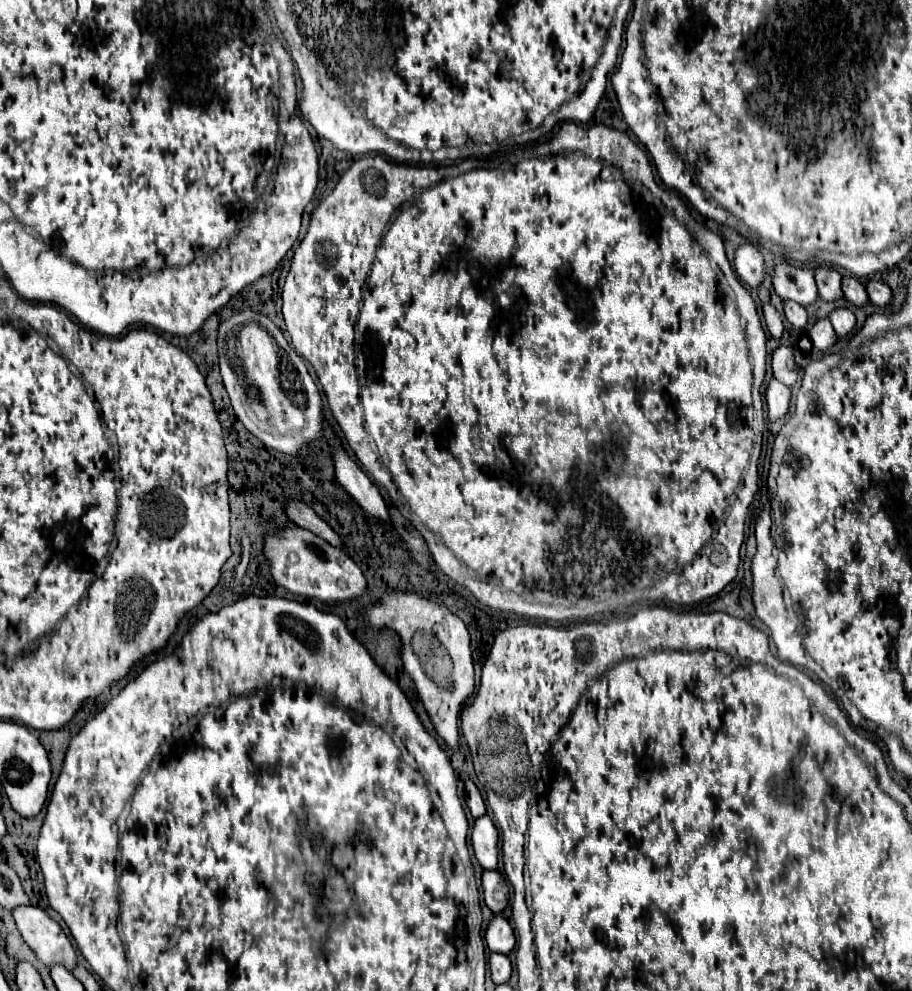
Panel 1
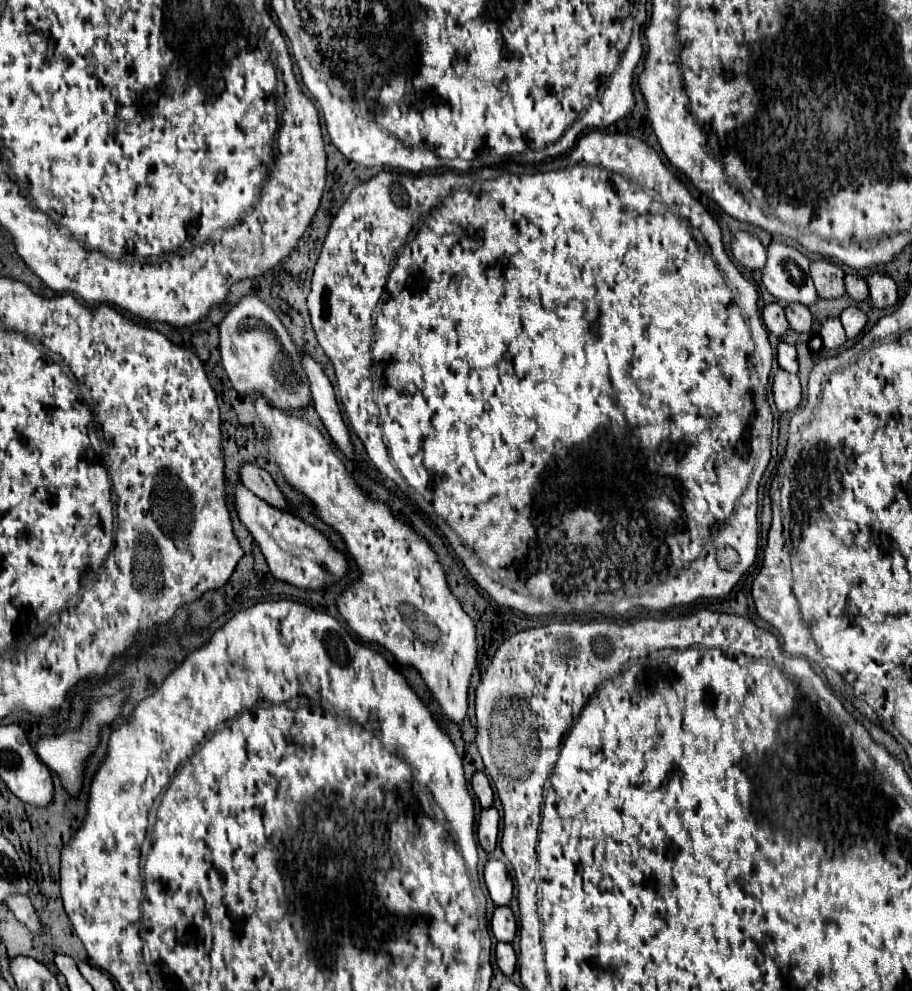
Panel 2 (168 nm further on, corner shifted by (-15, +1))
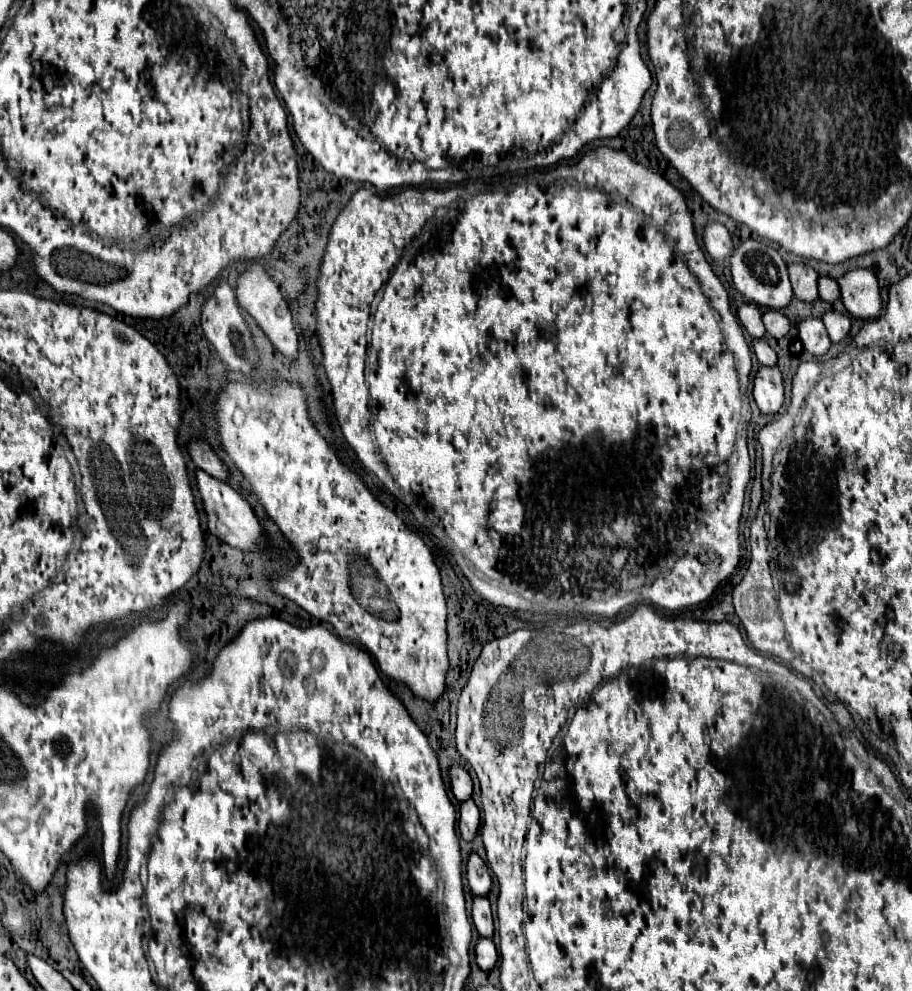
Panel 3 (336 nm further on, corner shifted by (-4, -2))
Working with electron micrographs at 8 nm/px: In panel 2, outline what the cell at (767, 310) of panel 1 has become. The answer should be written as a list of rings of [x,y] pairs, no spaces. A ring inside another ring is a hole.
[[[777,303],[765,305],[765,309],[763,309],[763,321],[765,321],[767,329],[771,333],[775,333],[777,337],[781,337],[781,335],[785,335],[789,331],[785,309],[781,305],[777,305]]]

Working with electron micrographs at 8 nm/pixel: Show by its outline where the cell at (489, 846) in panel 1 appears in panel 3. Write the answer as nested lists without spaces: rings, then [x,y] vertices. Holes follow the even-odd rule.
[[[464,800],[460,804],[458,828],[460,828],[460,836],[466,842],[472,842],[474,836],[478,834],[478,828],[480,828],[480,812],[478,812],[478,806],[474,804],[474,800]]]

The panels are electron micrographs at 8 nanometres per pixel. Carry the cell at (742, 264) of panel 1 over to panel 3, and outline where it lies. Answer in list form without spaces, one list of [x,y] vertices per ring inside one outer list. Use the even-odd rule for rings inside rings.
[[[708,222],[704,226],[704,246],[714,260],[724,260],[732,252],[732,238],[724,224]]]

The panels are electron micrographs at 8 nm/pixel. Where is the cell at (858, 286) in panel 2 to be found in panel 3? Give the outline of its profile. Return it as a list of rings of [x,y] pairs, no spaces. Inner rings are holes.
[[[820,276],[818,278],[818,294],[826,302],[836,302],[840,298],[840,290],[838,290],[836,280],[826,278],[826,276]]]

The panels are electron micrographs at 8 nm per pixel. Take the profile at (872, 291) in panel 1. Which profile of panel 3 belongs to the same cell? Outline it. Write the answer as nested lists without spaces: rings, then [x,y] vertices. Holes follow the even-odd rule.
[[[850,270],[838,278],[840,300],[856,318],[876,318],[880,314],[880,290],[870,270]]]

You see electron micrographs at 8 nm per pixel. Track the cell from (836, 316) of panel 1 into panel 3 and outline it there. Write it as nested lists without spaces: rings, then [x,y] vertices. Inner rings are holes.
[[[830,310],[822,316],[822,322],[828,330],[828,336],[832,342],[840,342],[842,338],[846,338],[848,330],[850,330],[850,318],[846,314],[840,314],[836,310]]]

